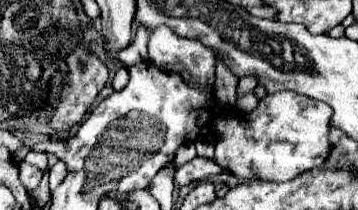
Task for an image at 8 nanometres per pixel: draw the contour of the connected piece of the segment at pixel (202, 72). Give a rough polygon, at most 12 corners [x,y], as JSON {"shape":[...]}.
{"shape":[[170,27],[150,31],[148,57],[190,87],[214,87],[216,51]]}

